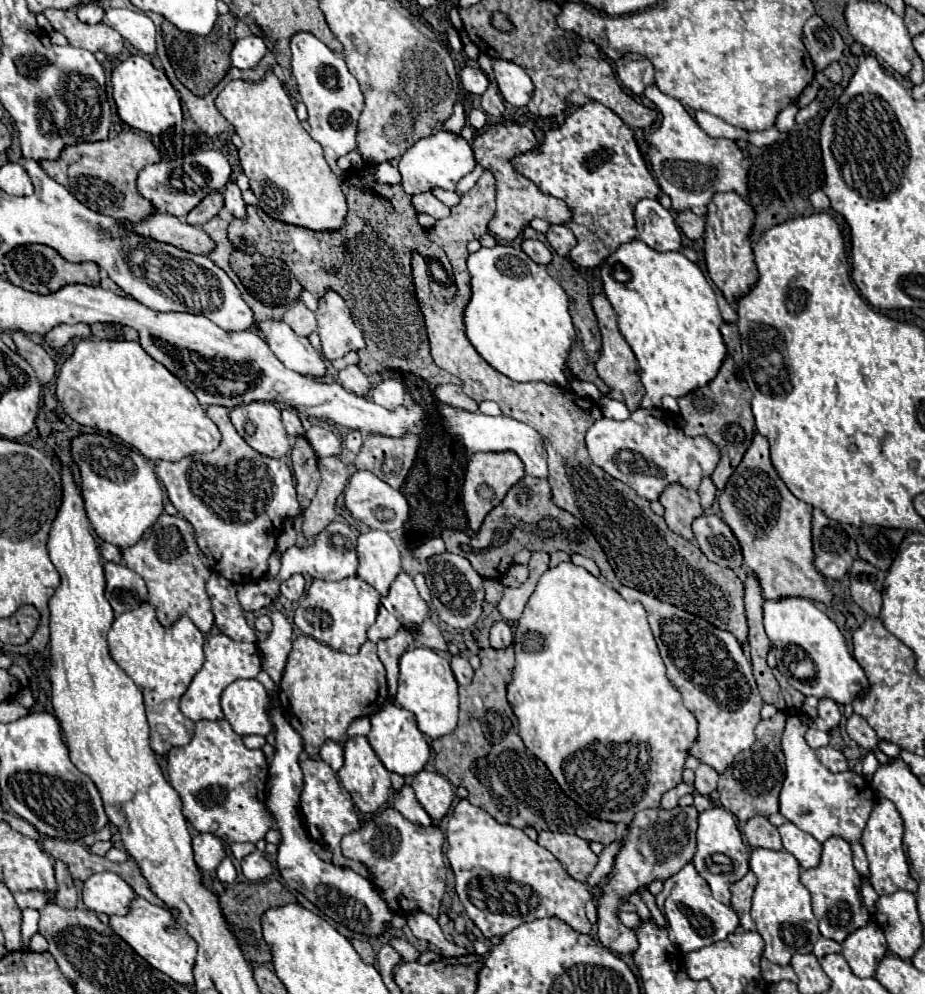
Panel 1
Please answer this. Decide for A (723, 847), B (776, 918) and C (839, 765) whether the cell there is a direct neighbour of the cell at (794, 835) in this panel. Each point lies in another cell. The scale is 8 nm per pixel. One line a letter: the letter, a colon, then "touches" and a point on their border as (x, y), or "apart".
A: apart
B: touches (793, 857)
C: apart

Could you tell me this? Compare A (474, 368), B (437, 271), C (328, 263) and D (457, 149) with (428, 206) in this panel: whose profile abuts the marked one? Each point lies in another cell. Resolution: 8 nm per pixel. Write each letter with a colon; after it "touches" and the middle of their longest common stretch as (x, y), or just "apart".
A: touches (445, 217)
B: apart
C: touches (413, 206)
D: touches (422, 193)

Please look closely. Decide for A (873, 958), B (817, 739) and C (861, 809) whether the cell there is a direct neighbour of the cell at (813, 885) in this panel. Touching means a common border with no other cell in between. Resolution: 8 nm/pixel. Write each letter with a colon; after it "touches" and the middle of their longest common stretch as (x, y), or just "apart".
A: touches (853, 932)
B: apart
C: touches (850, 848)

